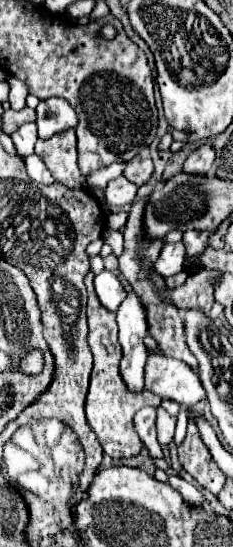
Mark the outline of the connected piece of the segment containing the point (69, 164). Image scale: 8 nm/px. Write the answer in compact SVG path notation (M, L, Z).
M65 129L49 139L37 139L35 155L41 157L57 183L69 189L87 187L87 181L77 167L77 139L73 129Z

